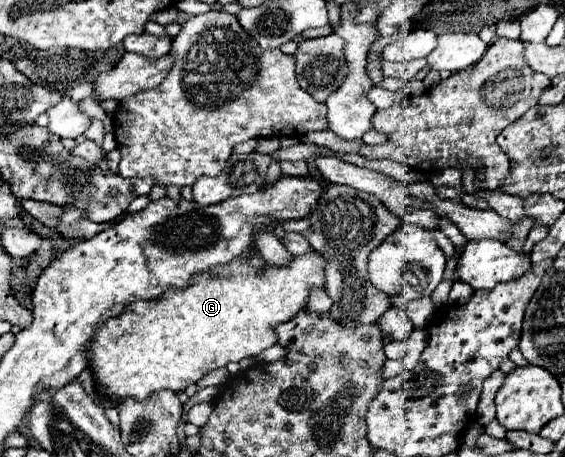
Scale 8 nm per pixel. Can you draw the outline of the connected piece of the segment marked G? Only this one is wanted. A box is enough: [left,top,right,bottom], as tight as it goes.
[89,250,325,404]

